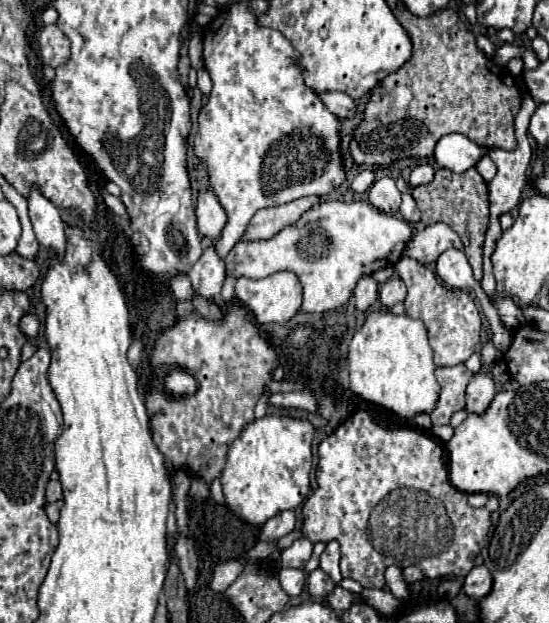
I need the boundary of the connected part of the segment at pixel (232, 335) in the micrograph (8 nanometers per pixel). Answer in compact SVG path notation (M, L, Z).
M235 305L229 307L221 325L215 325L203 317L179 319L155 341L151 349L151 365L155 367L157 377L161 377L167 367L181 367L193 373L193 377L197 379L197 393L193 397L169 397L161 389L151 391L151 395L147 397L147 411L153 415L151 419L153 441L159 447L159 451L175 467L187 469L193 475L211 483L215 477L221 475L227 461L227 447L231 447L231 443L239 437L239 431L243 431L243 423L251 423L251 419L255 419L253 415L255 403L261 399L265 383L273 379L271 373L275 369L275 351L261 337L259 327L255 325L247 309Z

